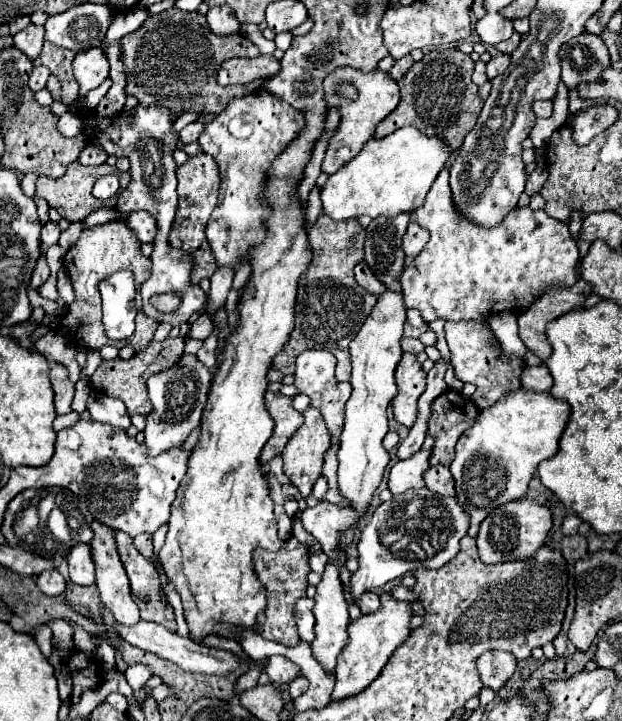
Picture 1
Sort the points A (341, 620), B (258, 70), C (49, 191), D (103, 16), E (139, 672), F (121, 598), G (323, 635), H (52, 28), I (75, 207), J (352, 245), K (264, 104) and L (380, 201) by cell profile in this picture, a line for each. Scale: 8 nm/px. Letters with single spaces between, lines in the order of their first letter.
A G
B
C I
D H
E
F
J
K
L

